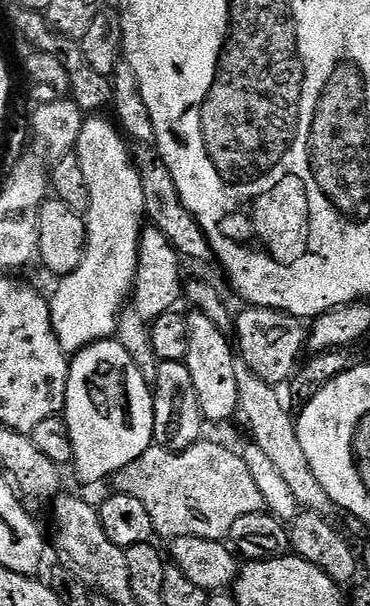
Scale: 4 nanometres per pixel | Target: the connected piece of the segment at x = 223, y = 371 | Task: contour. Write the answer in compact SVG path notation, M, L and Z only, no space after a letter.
M194 311L186 318L190 332L190 346L186 356L186 366L192 375L196 395L200 399L203 418L210 421L226 421L238 413L238 384L236 383L236 349L226 338L227 334L208 315Z

